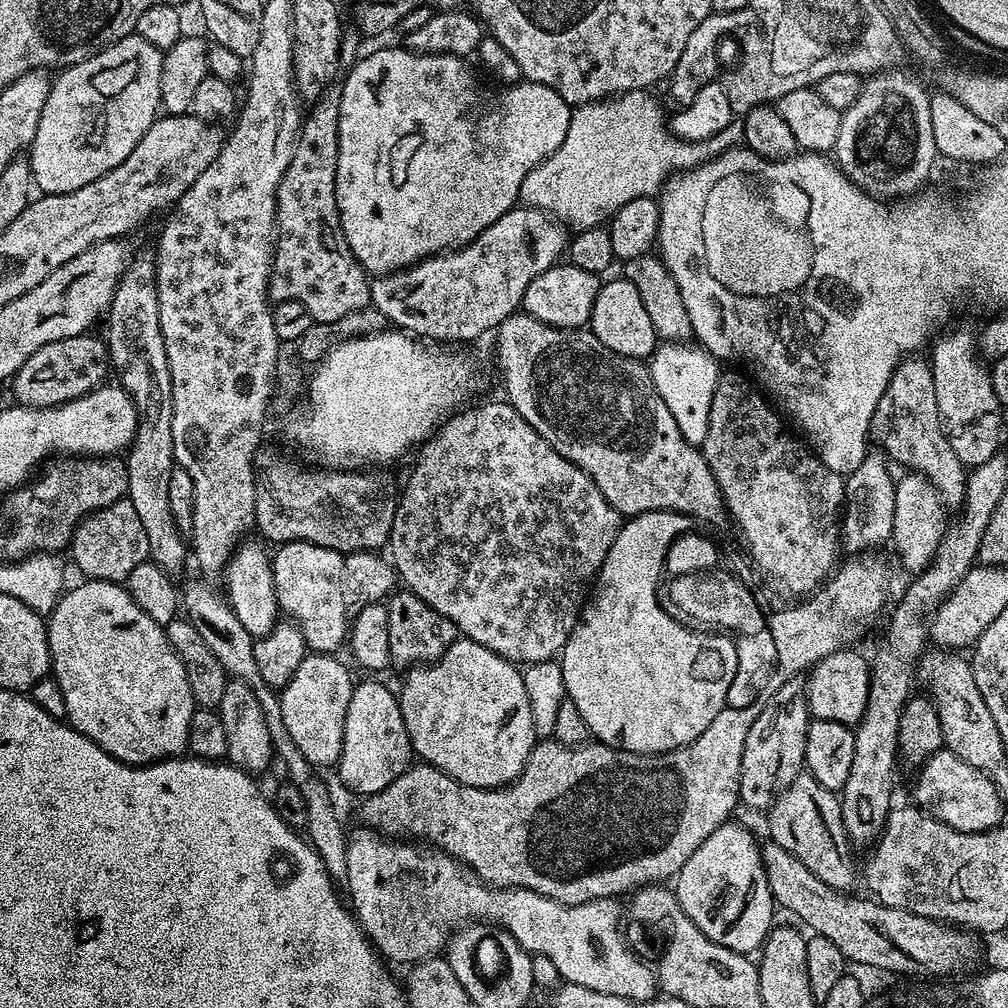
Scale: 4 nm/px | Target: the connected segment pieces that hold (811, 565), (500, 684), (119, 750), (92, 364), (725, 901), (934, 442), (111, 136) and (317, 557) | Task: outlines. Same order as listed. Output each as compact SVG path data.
M728 372L725 376L723 373L723 375L717 379L716 385L714 386L714 398L710 402L710 418L708 419L708 429L706 430L706 438L702 445L702 451L706 462L710 466L710 470L714 474L714 478L718 482L720 493L724 496L724 506L727 515L730 517L730 520L733 520L733 522L740 527L740 536L744 539L745 546L748 547L749 554L747 553L747 555L750 557L751 563L755 565L761 573L764 571L766 575L773 576L782 587L789 588L792 592L811 594L817 591L817 589L831 577L838 564L836 555L841 555L842 552L842 509L844 507L845 477L839 476L837 472L830 470L825 464L821 464L811 447L805 446L799 439L796 441L795 438L784 429L785 421L778 415L777 409L765 399L761 389L757 387L747 375L744 376L739 376L736 372Z
M457 638L442 654L440 660L421 663L419 666L413 666L403 673L404 685L398 688L398 699L402 718L406 722L408 737L412 743L413 753L423 763L433 764L438 770L442 770L450 778L462 782L466 786L475 788L502 788L505 784L511 784L522 774L526 762L530 758L532 748L538 743L538 737L534 730L534 718L530 718L530 698L526 698L526 686L524 685L523 671L510 660L503 660L497 652L492 652L486 646L467 638Z
M85 579L80 583L84 584L78 585L77 588L70 589L71 587L69 587L60 596L46 620L48 625L48 649L52 659L50 672L58 682L58 686L62 686L62 694L66 698L67 723L79 730L86 738L93 740L98 746L102 746L102 750L106 750L106 754L110 754L123 764L139 766L142 764L156 764L160 760L183 757L188 747L190 718L196 713L198 705L196 699L192 696L190 678L186 678L186 670L184 664L180 661L180 655L172 649L172 644L166 638L162 625L154 622L154 618L150 618L150 614L146 614L146 610L142 610L142 606L135 604L123 583L115 580L89 579Z
M92 335L62 338L42 346L42 350L34 350L10 381L12 396L16 399L13 401L25 408L53 408L101 387L106 380L104 375L110 372L108 345L101 337L99 340Z
M736 823L718 826L718 830L690 854L686 866L674 877L674 891L684 913L706 938L735 952L752 954L763 945L774 927L774 901L760 857L760 844Z
M916 354L909 355L900 361L894 370L882 398L878 398L878 406L874 410L874 418L870 436L876 440L889 461L905 464L905 469L920 473L932 483L942 498L944 507L949 510L959 509L964 502L964 486L968 482L966 466L954 454L954 446L950 446L948 435L944 432L944 424L940 421L938 410L938 394L934 394L934 374L932 365L927 359L919 360Z
M133 34L82 62L67 65L59 73L61 76L53 79L46 106L42 106L42 118L38 118L38 130L30 145L32 182L41 193L57 196L82 190L82 186L90 186L94 178L102 178L102 174L130 158L130 150L142 142L142 134L150 130L161 111L163 61L161 49Z
M292 540L271 553L274 593L281 613L289 612L291 623L302 630L305 645L316 654L339 653L345 643L350 617L342 602L342 562L344 556L333 548L314 546L305 540Z

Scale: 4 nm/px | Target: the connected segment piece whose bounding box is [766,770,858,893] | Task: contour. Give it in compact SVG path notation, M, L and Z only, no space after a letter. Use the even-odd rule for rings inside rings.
M806 770L786 786L766 819L771 843L782 846L782 850L790 850L790 854L794 854L810 874L826 882L826 886L847 893L848 887L858 880L857 865L856 868L852 865L852 856L848 853L850 841L842 822L839 795L822 786Z

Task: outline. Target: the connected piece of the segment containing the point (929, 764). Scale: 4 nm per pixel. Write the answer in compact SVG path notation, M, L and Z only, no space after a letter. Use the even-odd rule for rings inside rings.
M941 750L919 765L912 796L923 811L933 815L946 826L963 832L985 832L1000 827L1004 816L1005 797L982 770L974 770L970 762L962 762L958 754Z

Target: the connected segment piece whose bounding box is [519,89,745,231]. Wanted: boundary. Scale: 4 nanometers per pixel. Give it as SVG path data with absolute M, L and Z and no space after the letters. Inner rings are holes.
M640 89L621 93L603 102L575 105L572 108L570 130L566 130L562 146L558 146L554 154L550 154L541 164L534 166L530 174L526 174L520 187L519 203L536 208L539 212L547 212L561 223L574 226L575 231L599 227L634 198L655 197L670 175L695 168L724 153L726 149L743 143L745 124L740 118L733 118L727 126L707 139L690 141L677 137L668 127L666 114L664 118L662 108L652 94L647 89Z

